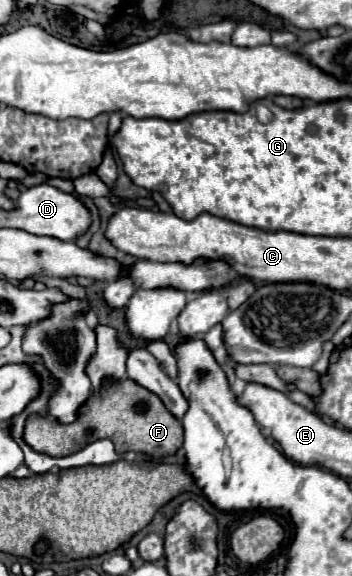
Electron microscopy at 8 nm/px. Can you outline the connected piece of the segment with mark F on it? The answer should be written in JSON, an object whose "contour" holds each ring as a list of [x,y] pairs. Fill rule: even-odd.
{"contour":[[[125,380],[121,384],[113,384],[101,394],[93,394],[87,406],[83,406],[77,422],[63,426],[51,416],[29,416],[25,426],[25,442],[37,452],[49,456],[69,456],[83,450],[89,442],[99,438],[111,438],[117,450],[121,452],[141,452],[151,456],[173,456],[183,444],[183,426],[181,420],[175,418],[157,394],[139,386],[133,380]]]}

